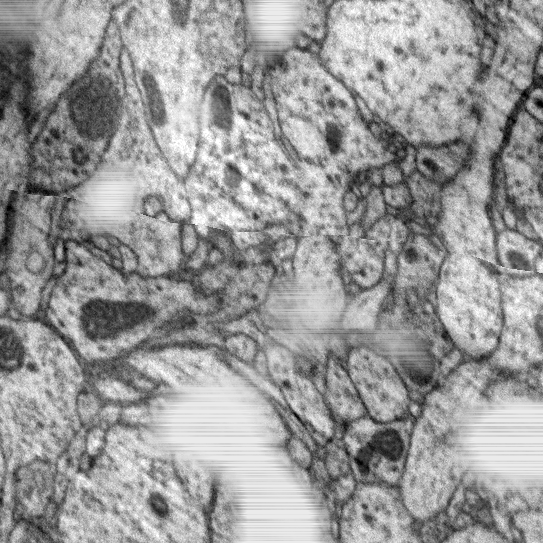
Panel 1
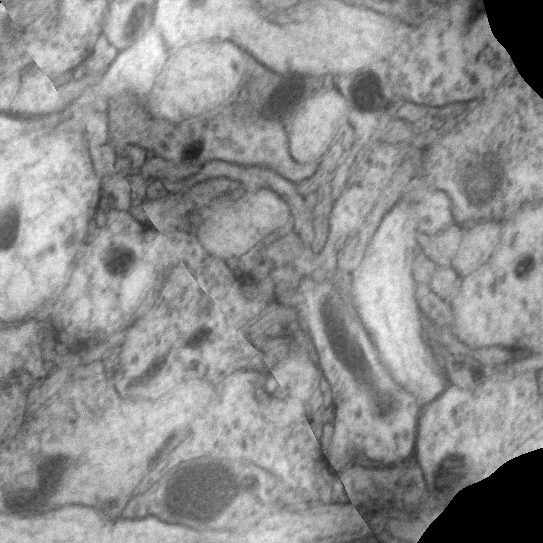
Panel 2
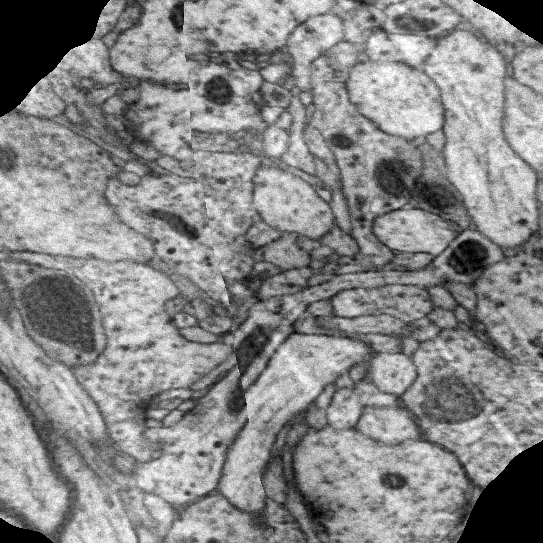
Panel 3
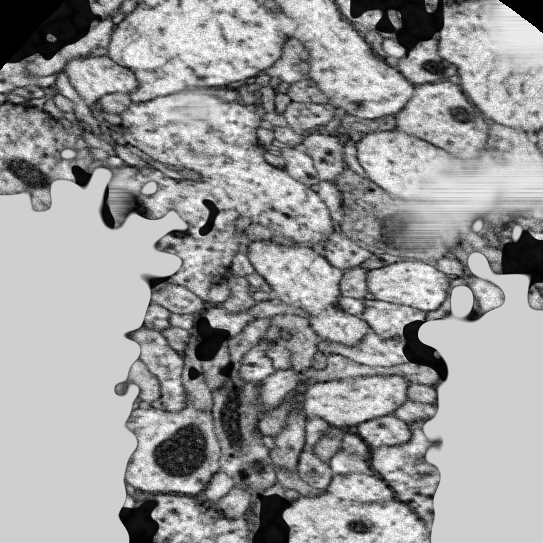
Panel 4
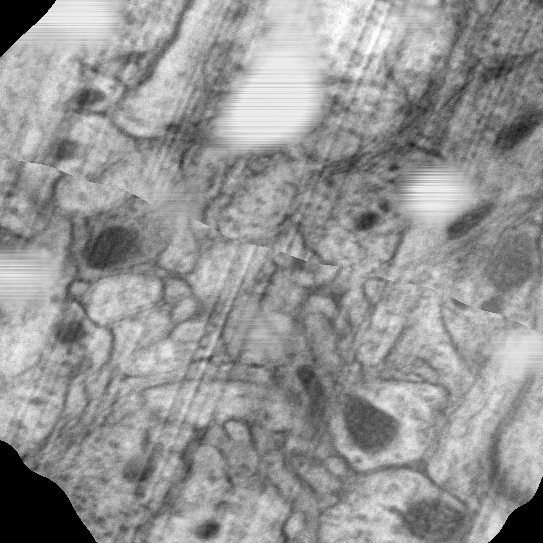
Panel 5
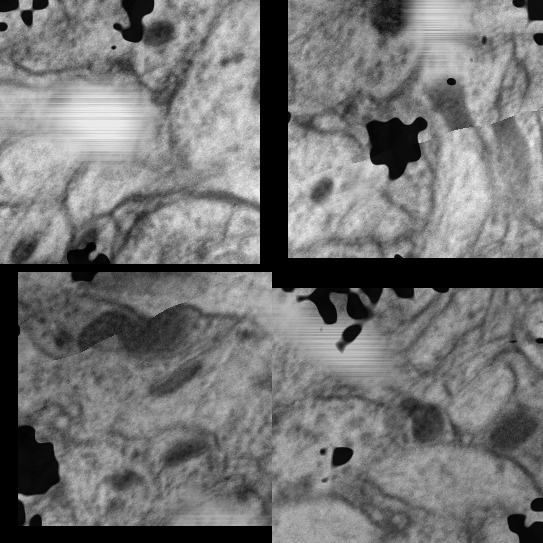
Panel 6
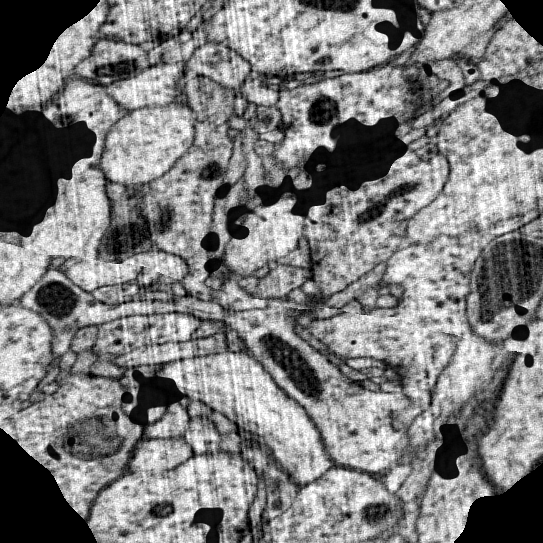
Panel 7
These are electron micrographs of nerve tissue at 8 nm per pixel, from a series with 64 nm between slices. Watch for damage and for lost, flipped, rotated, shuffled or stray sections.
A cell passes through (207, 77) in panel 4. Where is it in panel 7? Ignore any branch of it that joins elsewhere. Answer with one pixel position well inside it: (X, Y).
(316, 1)

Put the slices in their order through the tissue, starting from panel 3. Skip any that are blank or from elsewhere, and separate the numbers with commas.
3, 7, 2, 6, 1, 5, 4

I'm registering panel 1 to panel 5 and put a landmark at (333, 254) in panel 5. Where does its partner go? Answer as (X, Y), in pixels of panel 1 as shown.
(230, 220)

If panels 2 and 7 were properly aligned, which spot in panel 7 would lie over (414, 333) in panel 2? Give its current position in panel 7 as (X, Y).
(266, 434)

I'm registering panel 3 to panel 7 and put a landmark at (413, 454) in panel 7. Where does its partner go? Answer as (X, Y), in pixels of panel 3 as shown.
(137, 494)

